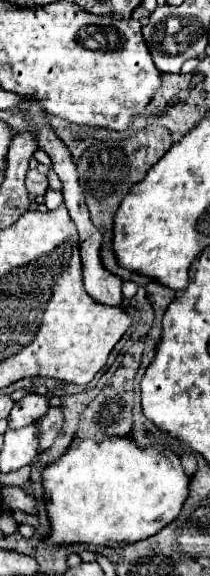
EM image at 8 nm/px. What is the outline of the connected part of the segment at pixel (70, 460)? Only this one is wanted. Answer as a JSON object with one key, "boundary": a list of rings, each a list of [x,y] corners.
{"boundary":[[[106,437],[104,441],[82,439],[68,447],[68,451],[48,465],[42,473],[44,501],[50,519],[48,545],[72,545],[72,543],[88,543],[88,545],[128,545],[140,539],[148,539],[156,535],[162,527],[166,527],[180,513],[186,497],[188,497],[188,481],[190,477],[184,473],[178,455],[174,455],[168,447],[154,445],[148,449],[140,449],[130,437]]]}

